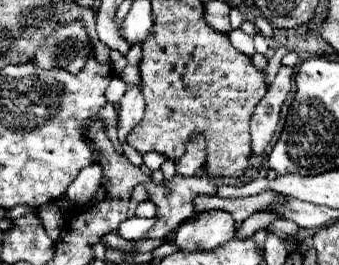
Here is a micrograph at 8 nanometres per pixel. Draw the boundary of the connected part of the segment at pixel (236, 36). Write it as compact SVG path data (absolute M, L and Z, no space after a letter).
M232 29L232 31L228 31L228 37L230 37L232 45L234 45L238 51L242 51L242 53L246 53L246 55L250 55L250 57L254 55L252 37L246 35L242 29Z

